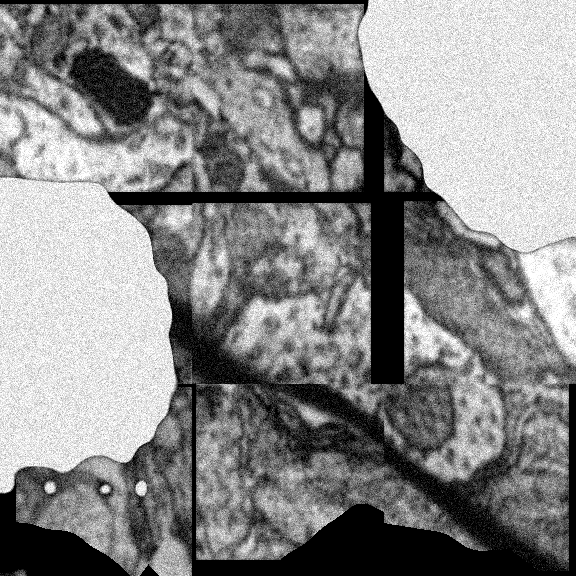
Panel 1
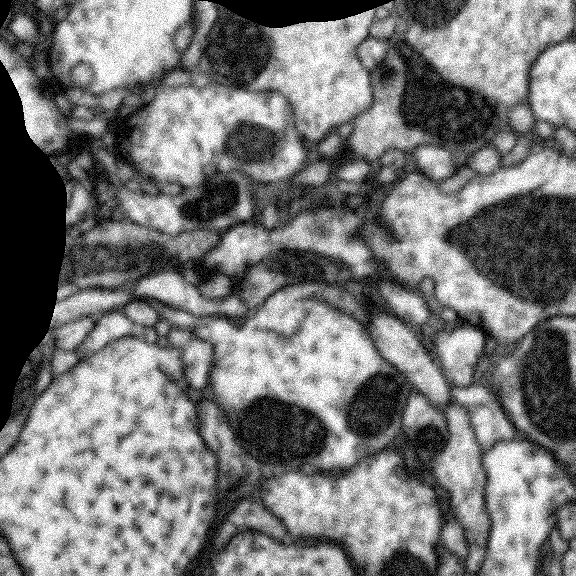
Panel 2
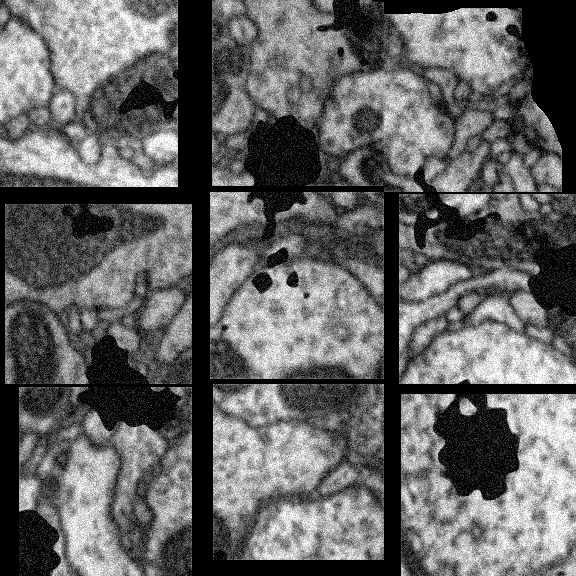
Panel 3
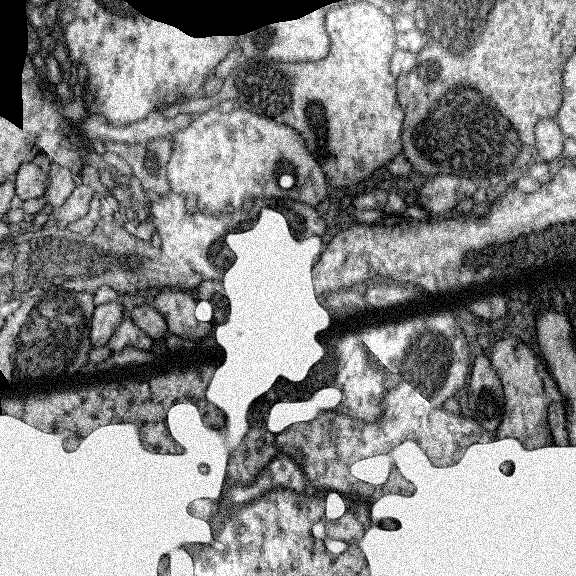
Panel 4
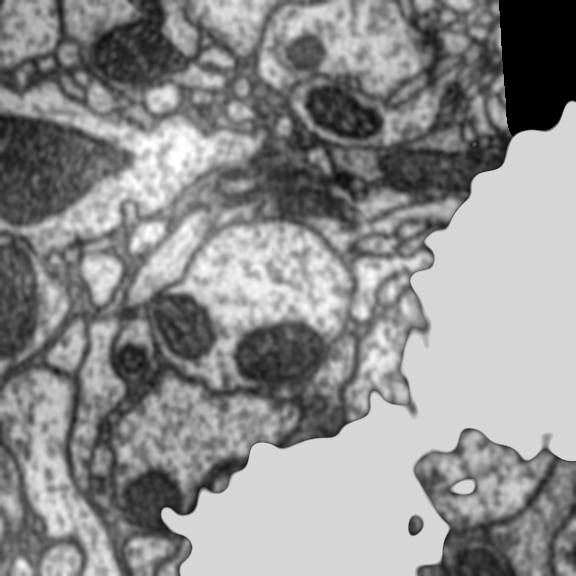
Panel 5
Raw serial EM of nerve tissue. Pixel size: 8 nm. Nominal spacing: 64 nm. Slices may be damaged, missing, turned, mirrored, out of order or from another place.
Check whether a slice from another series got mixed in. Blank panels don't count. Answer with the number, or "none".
1

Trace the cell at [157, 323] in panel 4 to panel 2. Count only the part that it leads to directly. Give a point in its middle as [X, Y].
[138, 312]

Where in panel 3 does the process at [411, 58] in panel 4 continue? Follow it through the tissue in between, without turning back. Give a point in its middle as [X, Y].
[241, 29]

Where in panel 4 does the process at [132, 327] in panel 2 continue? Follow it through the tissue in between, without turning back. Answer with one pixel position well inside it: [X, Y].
[128, 334]

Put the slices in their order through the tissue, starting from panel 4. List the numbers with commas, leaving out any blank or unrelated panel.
4, 3, 5, 2

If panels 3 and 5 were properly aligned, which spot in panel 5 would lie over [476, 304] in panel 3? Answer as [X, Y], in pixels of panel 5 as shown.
[412, 231]

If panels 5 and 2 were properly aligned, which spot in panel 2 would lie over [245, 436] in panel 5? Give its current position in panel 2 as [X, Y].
[314, 510]

